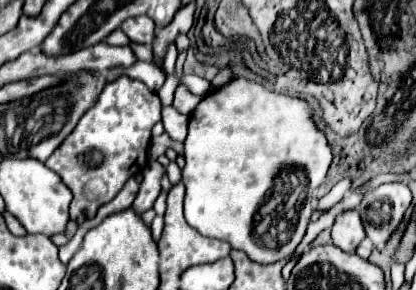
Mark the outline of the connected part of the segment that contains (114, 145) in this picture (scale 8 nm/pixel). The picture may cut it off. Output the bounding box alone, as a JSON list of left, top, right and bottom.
[45,76,161,224]

